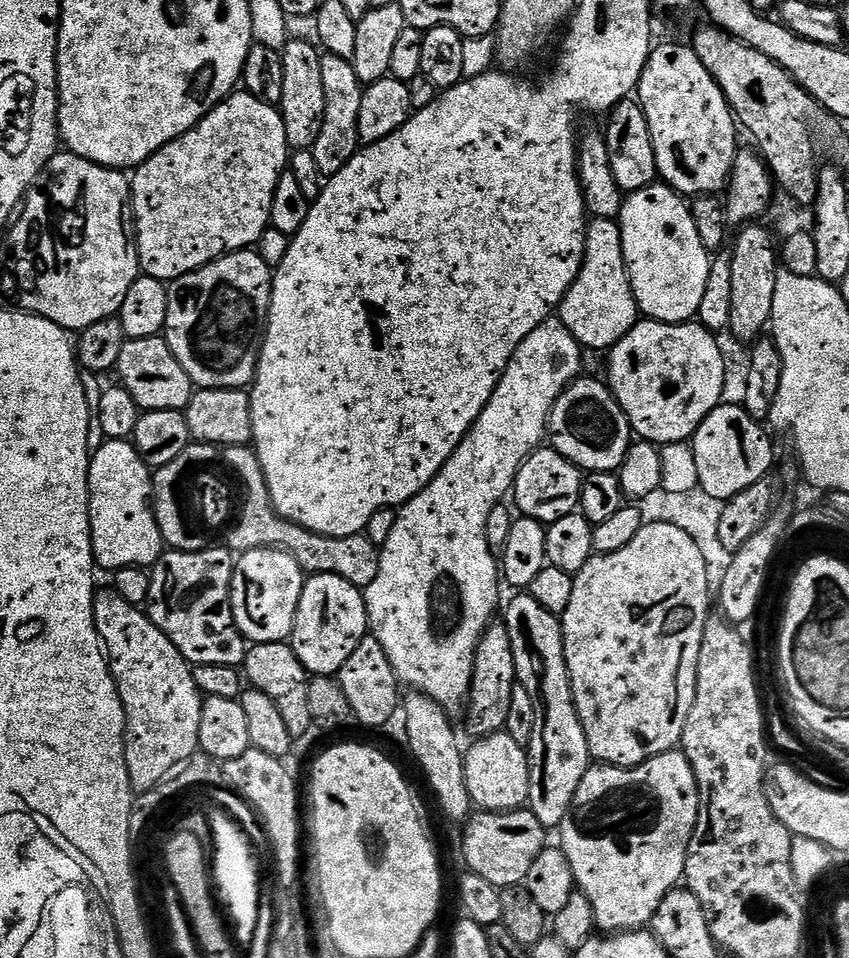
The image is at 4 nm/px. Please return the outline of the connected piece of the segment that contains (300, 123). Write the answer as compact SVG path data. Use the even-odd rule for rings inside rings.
M289 39L279 49L282 58L282 102L279 104L282 122L286 126L286 142L292 150L310 150L322 134L326 110L326 90L322 90L321 49L311 39Z

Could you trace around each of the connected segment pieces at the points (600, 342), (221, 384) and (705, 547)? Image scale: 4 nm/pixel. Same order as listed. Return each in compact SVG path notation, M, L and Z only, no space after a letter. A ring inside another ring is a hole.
M593 219L587 225L584 234L584 261L580 267L578 278L570 286L558 309L558 319L564 323L566 330L580 344L581 349L604 348L611 350L638 322L636 299L630 286L630 278L626 270L626 262L622 254L622 234L616 220Z
M259 251L229 252L212 263L186 274L168 284L168 305L163 337L168 341L174 358L186 370L197 389L247 389L256 378L256 363L260 360L262 329L265 327L272 297L273 269L262 262Z
M660 487L654 490L654 494L646 494L646 498L638 501L638 507L646 524L666 522L670 526L678 526L678 530L686 530L686 534L694 538L702 559L706 561L706 582L709 593L719 593L734 555L730 550L726 550L726 546L722 546L722 542L718 539L718 521L722 519L724 501L710 498L710 494L703 492L700 487L686 490L686 494L670 494L670 490Z

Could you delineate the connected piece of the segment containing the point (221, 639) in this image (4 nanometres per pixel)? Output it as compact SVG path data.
M213 546L201 552L177 552L168 550L150 569L149 596L146 611L154 626L174 642L177 650L189 664L217 664L235 668L243 665L246 641L236 628L232 613L232 569L233 553L227 547Z

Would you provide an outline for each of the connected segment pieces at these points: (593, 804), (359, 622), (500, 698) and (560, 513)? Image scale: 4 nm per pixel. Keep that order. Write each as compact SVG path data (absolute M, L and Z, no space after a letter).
M680 750L663 752L646 762L634 765L632 768L619 768L613 764L596 762L586 770L582 782L578 782L578 790L574 790L570 810L566 814L564 821L560 823L558 847L560 851L566 854L566 858L570 862L572 877L576 879L576 888L584 893L585 898L588 899L590 906L594 910L596 926L601 933L635 932L651 925L658 906L662 906L662 898L666 898L666 894L683 881L686 854L690 846L690 838L694 834L694 826L698 822L699 805L700 795L698 794L698 782L694 778L694 770L690 766L690 762L685 758L683 751Z
M312 574L305 579L290 643L307 672L312 676L335 677L346 658L354 654L354 646L369 632L368 611L361 589L334 574Z
M493 622L485 628L484 636L480 639L480 645L476 647L472 685L468 691L466 711L463 713L463 715L465 714L464 724L468 727L468 732L472 738L492 736L495 732L504 731L506 718L510 715L510 694L514 694L514 686L517 682L514 650L510 650L510 630L506 630L506 626L502 622Z
M541 446L529 454L522 462L522 466L516 471L516 480L512 483L511 499L516 499L514 508L520 516L528 516L531 520L537 520L545 526L558 522L558 518L566 518L566 514L577 511L580 506L580 481L581 469L577 468L562 454L558 454L551 446Z

